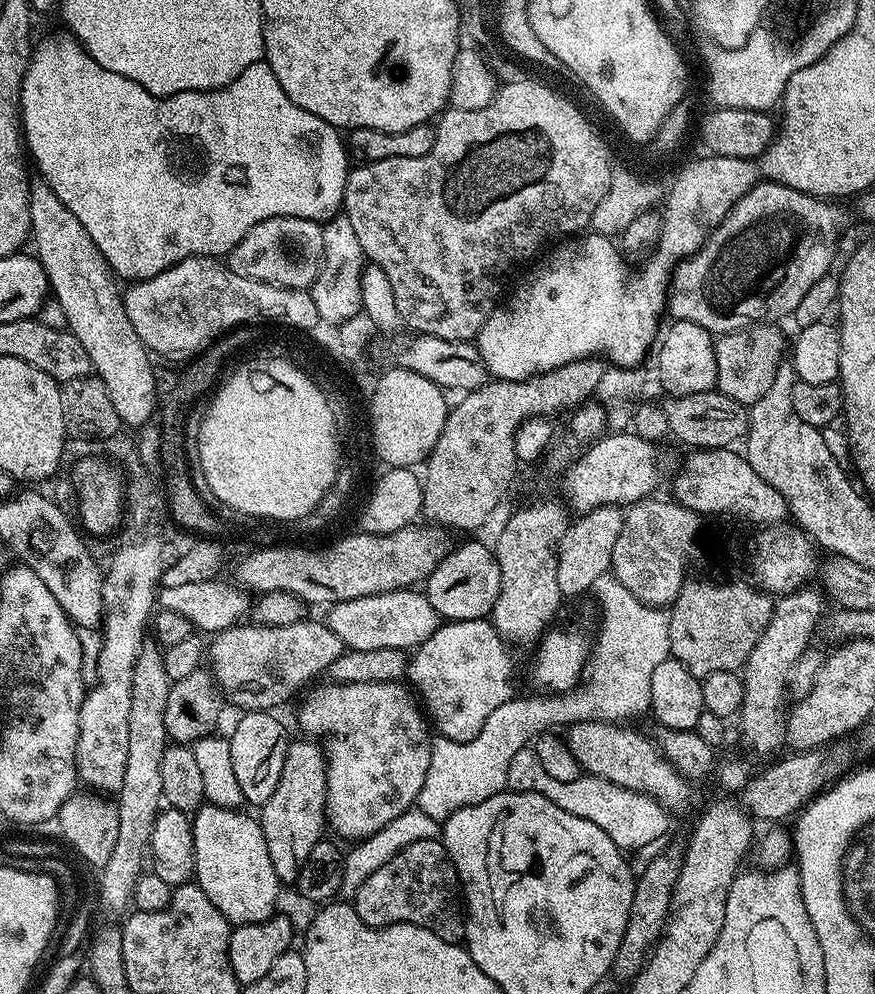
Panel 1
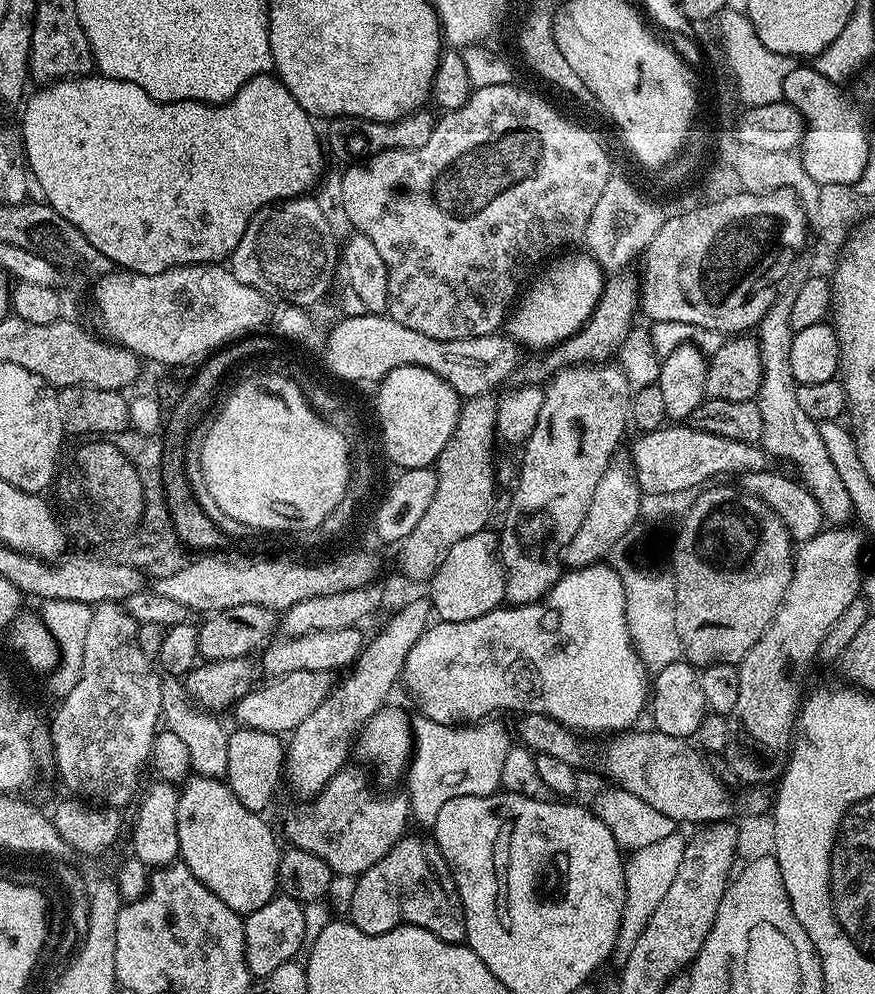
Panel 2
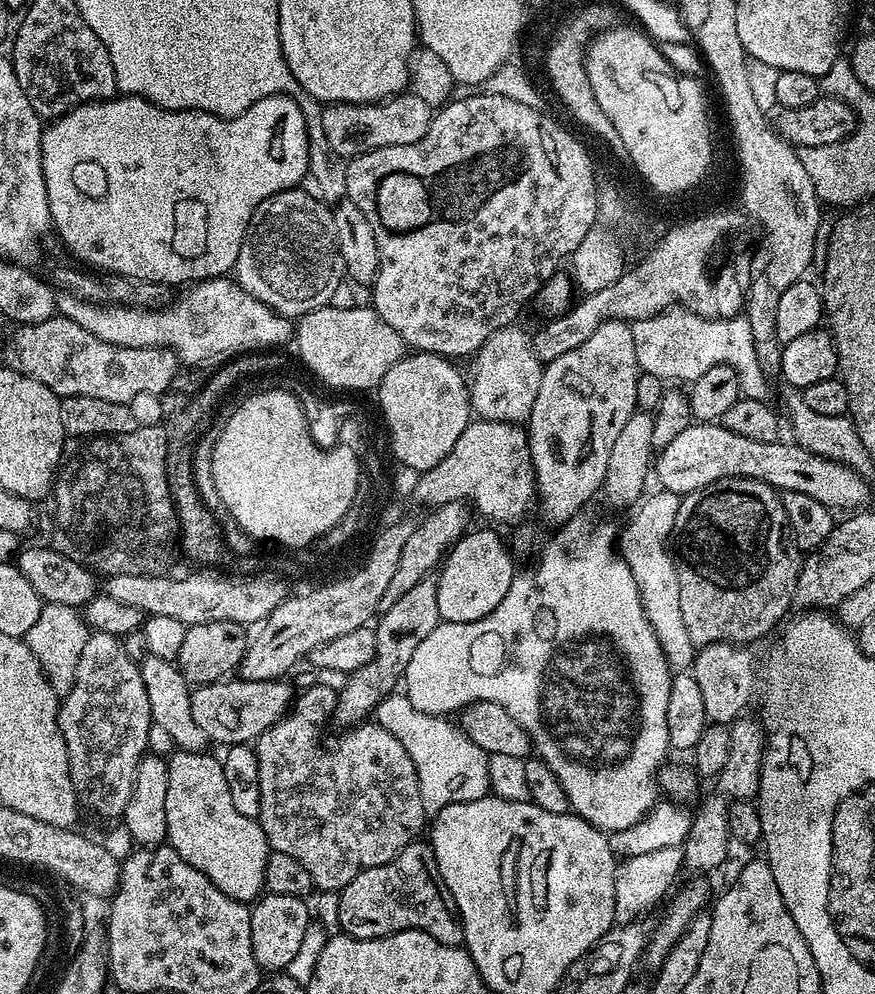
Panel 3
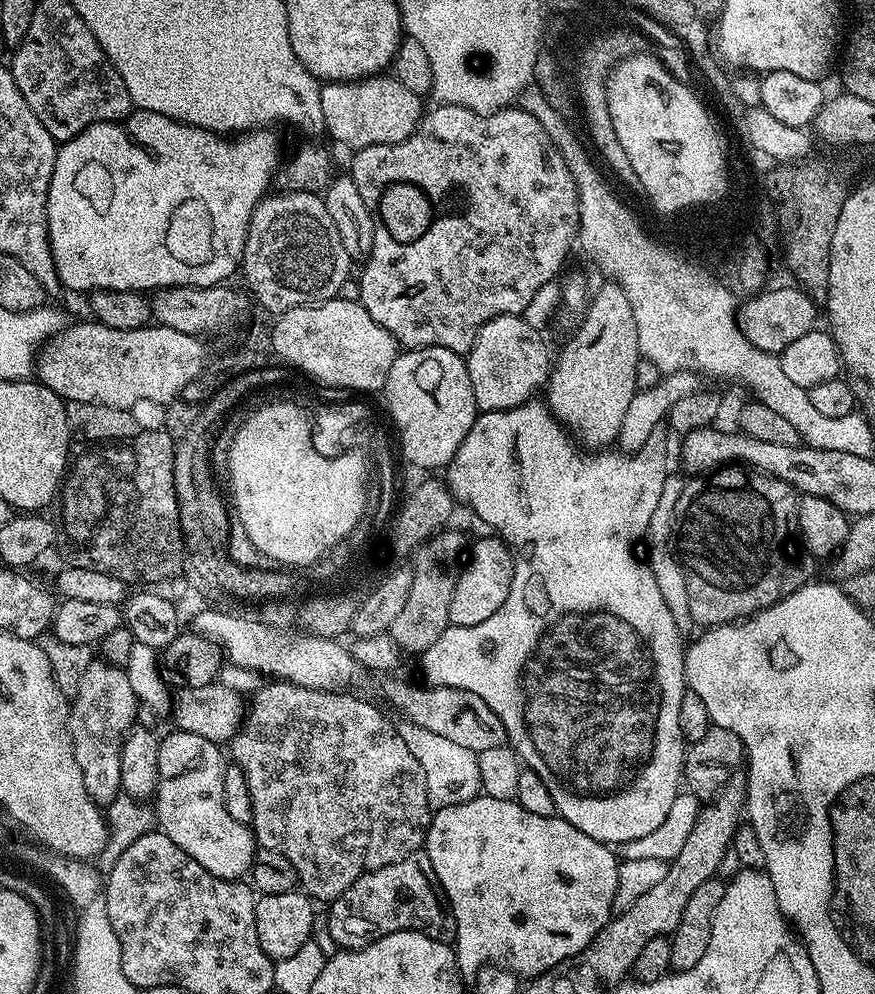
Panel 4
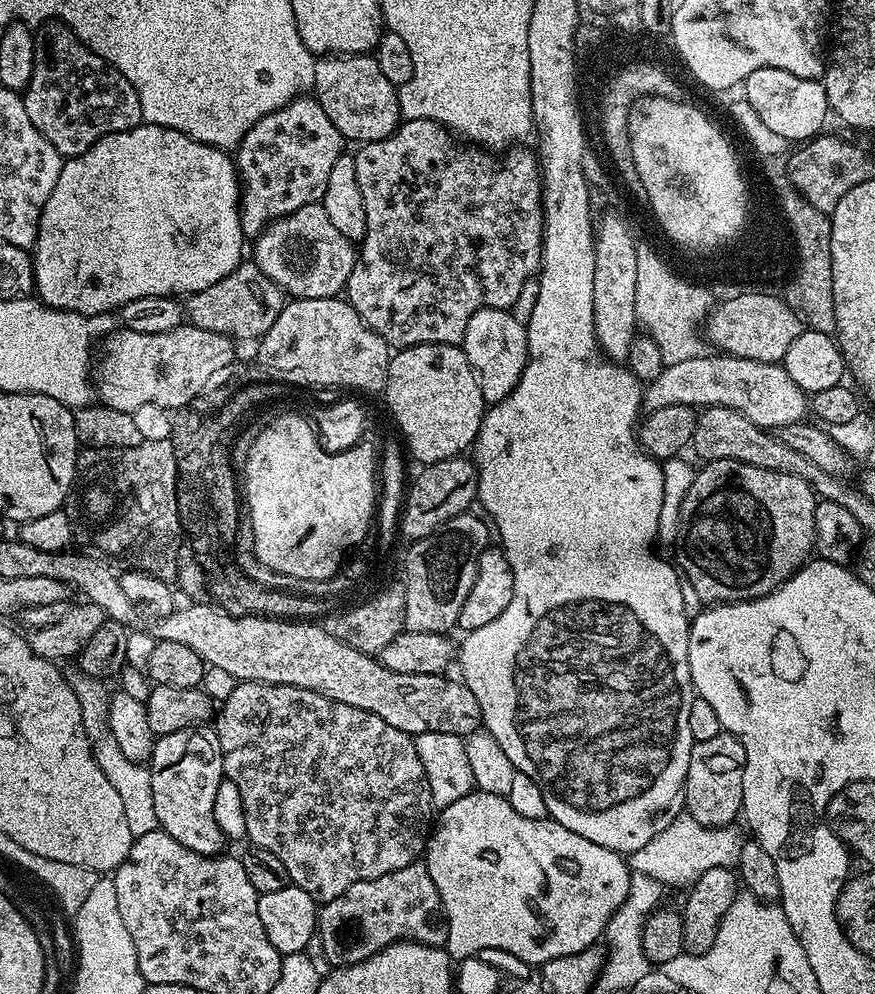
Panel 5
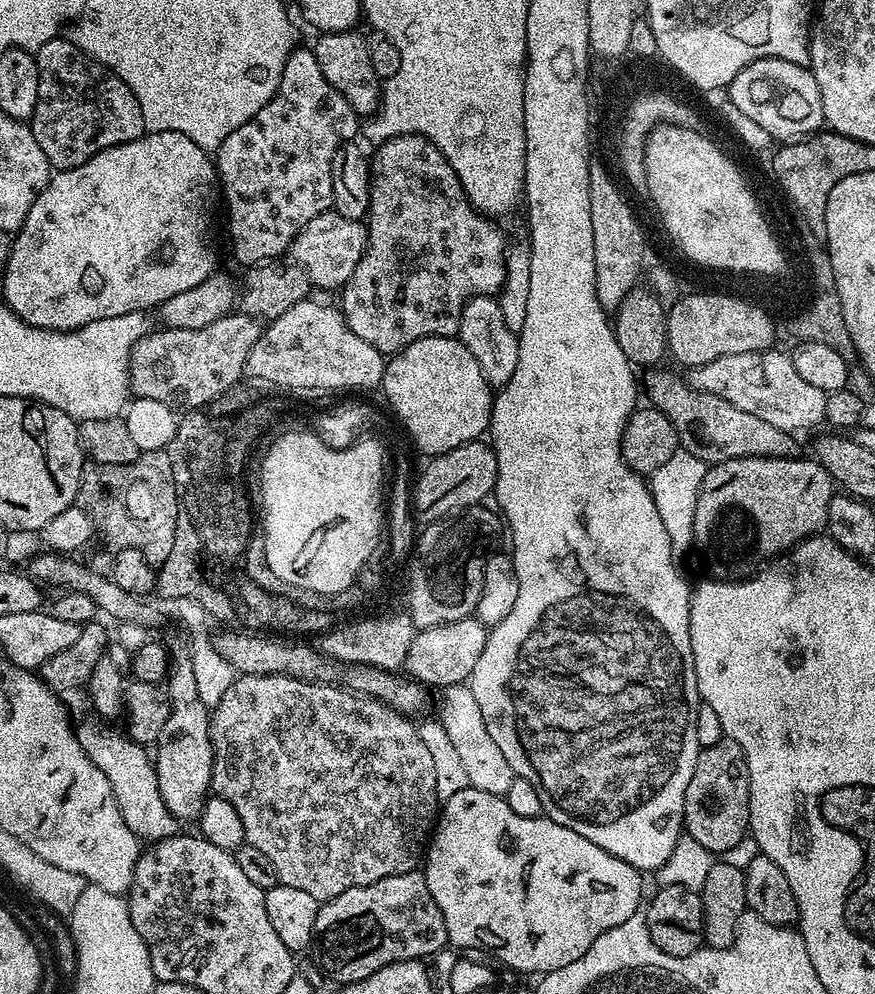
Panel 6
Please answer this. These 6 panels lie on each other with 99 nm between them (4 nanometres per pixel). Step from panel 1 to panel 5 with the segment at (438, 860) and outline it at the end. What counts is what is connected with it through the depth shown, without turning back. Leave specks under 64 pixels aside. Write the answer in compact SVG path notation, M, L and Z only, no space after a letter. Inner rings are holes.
M413 862L402 866L402 870L382 874L382 878L354 882L350 890L327 901L318 912L318 944L319 940L329 965L332 966L357 964L359 960L370 958L378 954L378 950L396 944L399 940L414 940L418 944L429 944L435 948L447 945L448 915L444 913L444 903L438 894L438 886L434 886L434 878L430 878L427 863Z

